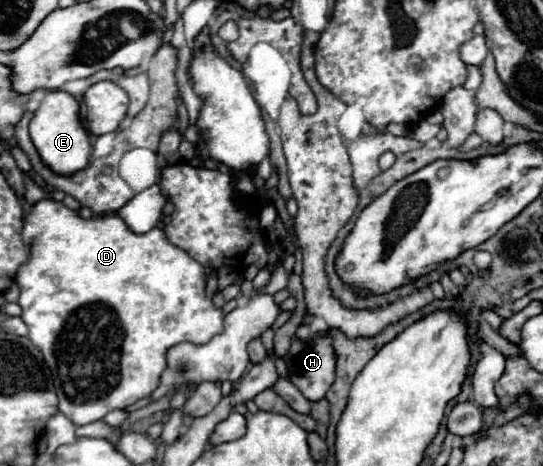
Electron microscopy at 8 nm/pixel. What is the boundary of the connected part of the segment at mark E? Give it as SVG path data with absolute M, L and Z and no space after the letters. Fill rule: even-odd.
M49 91L39 109L35 111L31 123L29 123L29 135L31 141L45 163L55 175L73 175L89 165L91 159L91 143L85 127L79 119L79 103L75 97L71 97L65 91Z

